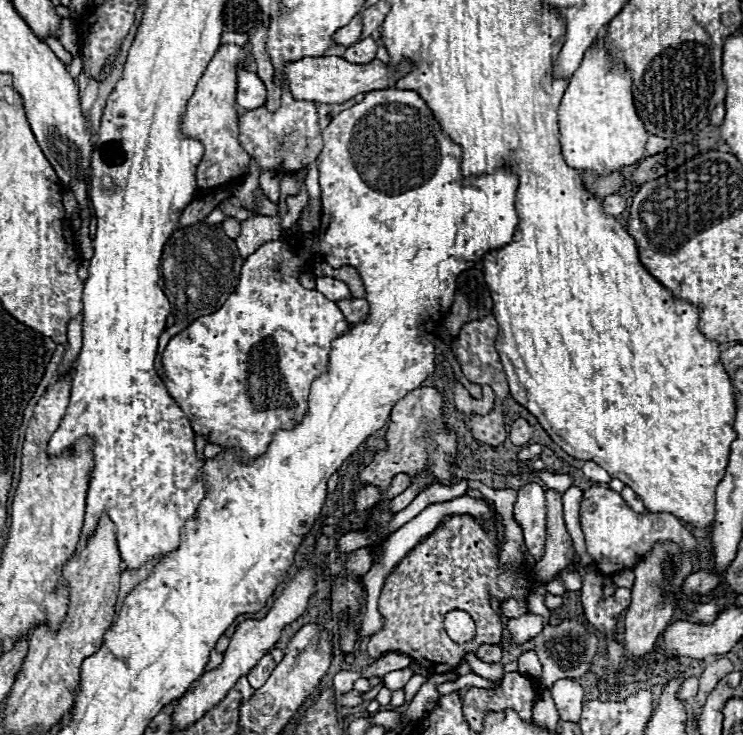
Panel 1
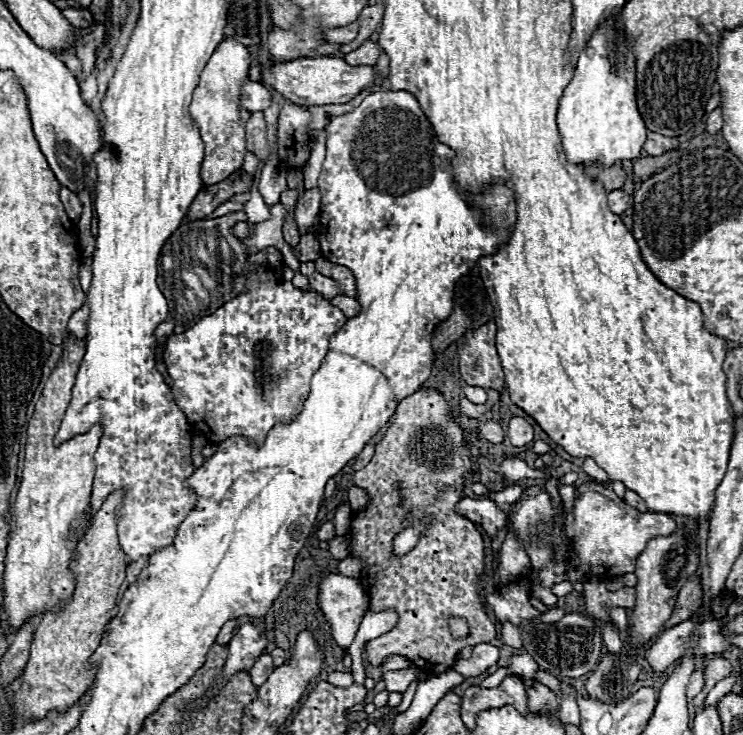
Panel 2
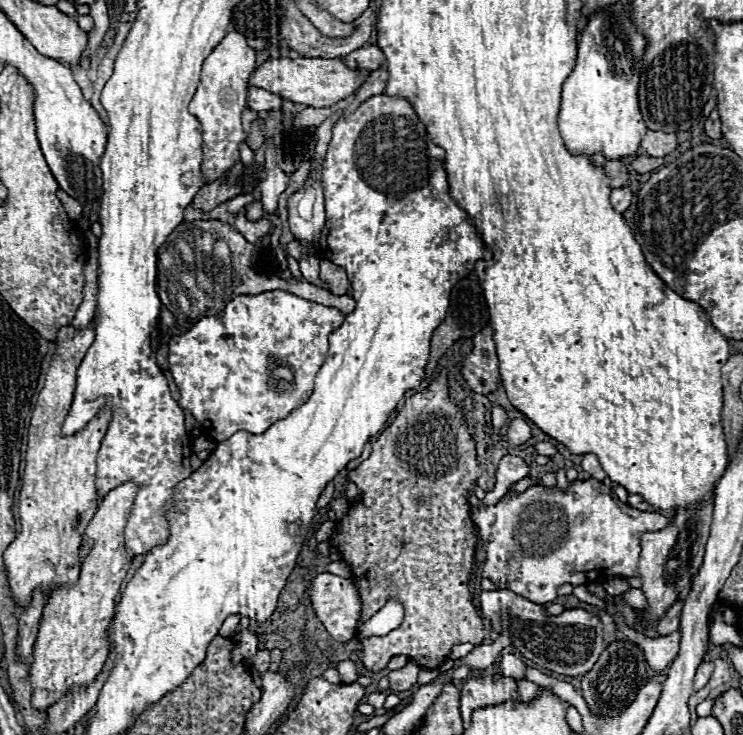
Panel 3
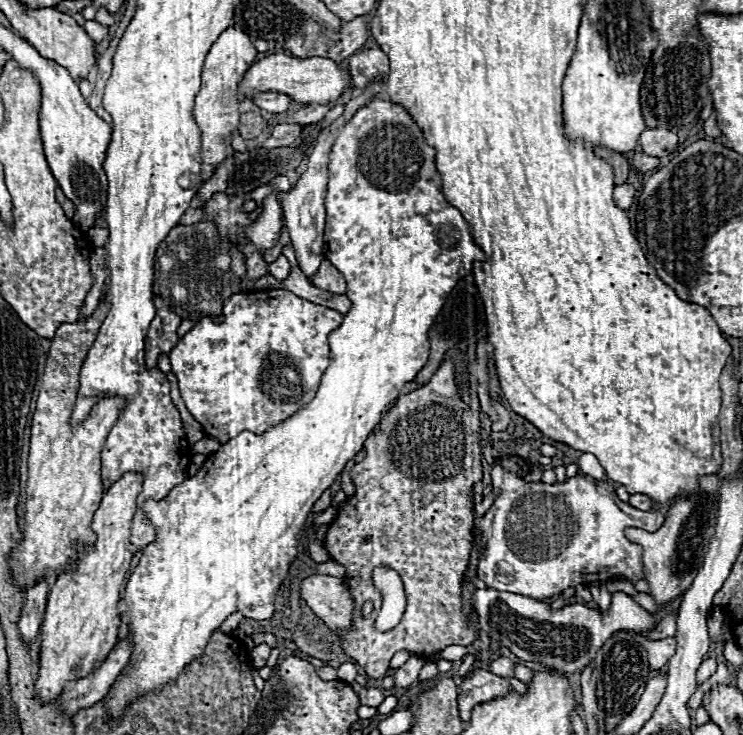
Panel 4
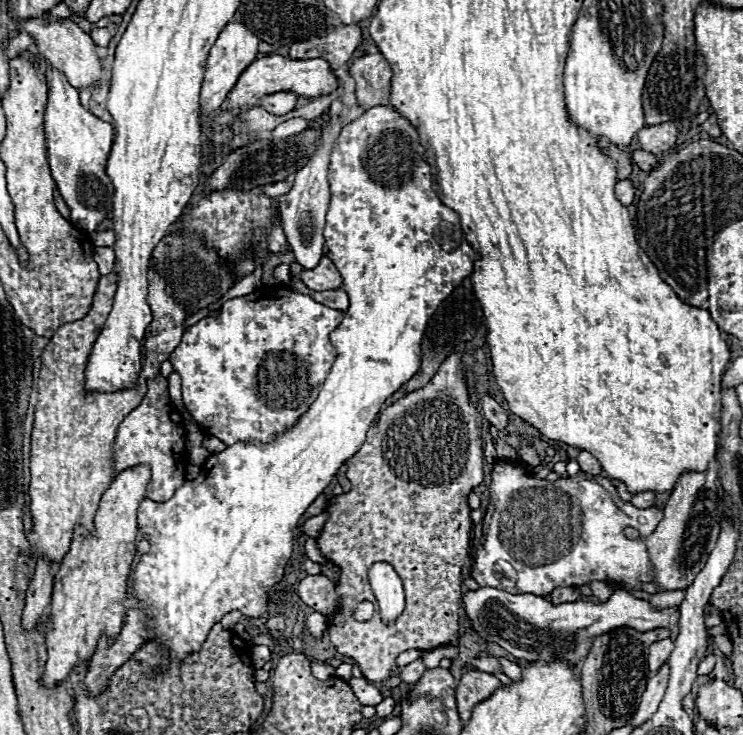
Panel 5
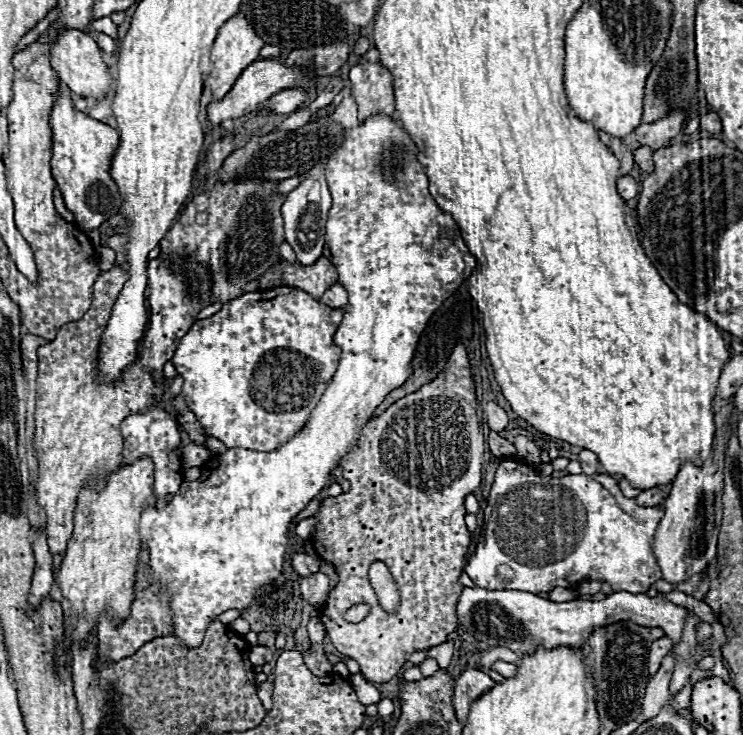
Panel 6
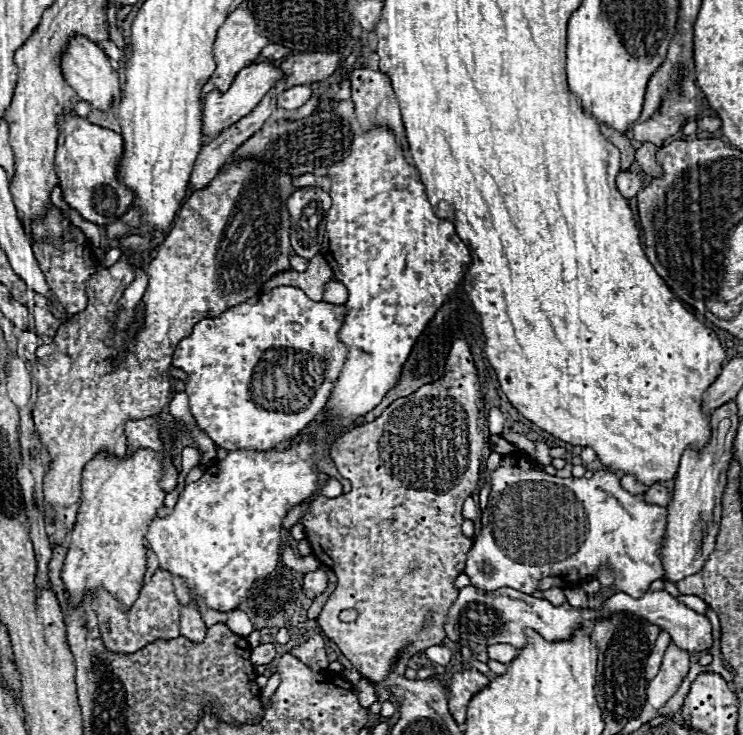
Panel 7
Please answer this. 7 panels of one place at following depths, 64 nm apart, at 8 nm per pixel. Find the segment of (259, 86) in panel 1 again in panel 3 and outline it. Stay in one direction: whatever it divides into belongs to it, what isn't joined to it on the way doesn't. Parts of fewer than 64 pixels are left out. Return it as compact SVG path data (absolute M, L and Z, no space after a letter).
M248 88L248 108L254 112L276 112L282 110L282 104L286 102L282 96L272 94L262 88Z

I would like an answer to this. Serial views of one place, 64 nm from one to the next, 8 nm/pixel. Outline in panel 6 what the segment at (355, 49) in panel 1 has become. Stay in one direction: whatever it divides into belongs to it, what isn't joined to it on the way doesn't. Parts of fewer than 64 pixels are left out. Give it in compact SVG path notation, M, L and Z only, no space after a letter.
M372 62L358 64L350 70L352 96L358 104L358 120L368 120L376 114L386 114L392 120L398 120L398 112L394 108L394 90L392 90L392 74Z

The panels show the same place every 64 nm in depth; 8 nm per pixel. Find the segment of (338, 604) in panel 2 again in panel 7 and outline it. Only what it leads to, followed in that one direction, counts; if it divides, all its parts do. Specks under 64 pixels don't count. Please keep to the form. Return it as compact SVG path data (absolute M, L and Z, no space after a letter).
M320 566L320 568L312 570L312 572L306 572L302 586L304 586L306 596L316 598L318 594L322 594L326 590L326 584L328 584L328 576L326 576L326 570Z

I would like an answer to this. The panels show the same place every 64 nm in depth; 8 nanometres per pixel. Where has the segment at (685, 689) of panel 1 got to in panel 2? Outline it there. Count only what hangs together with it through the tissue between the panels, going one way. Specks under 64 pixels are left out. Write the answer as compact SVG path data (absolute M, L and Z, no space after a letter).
M696 670L690 678L690 686L688 686L688 698L694 698L704 686L704 670Z

